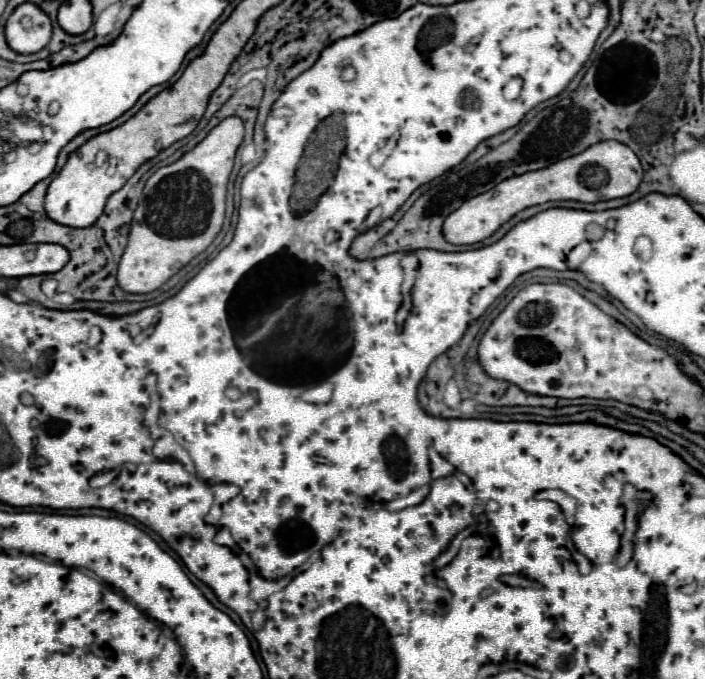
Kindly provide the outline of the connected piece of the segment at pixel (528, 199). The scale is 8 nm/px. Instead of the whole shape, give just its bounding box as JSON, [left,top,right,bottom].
[444,141,642,245]

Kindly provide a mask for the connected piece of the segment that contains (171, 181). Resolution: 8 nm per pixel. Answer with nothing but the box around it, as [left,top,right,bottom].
[116,117,244,293]

